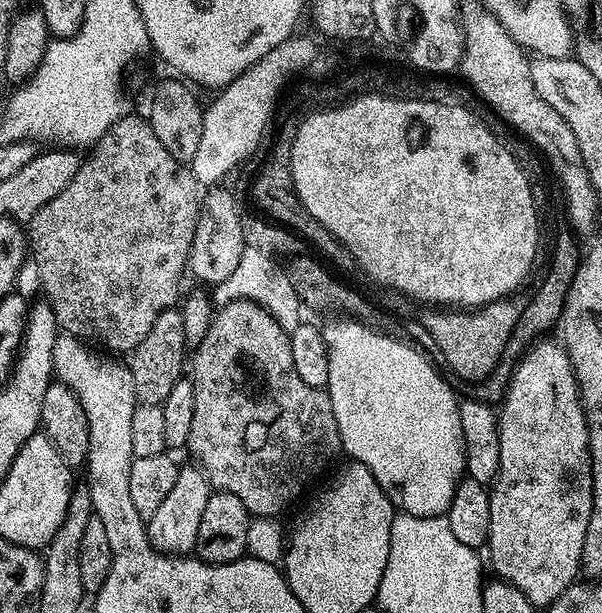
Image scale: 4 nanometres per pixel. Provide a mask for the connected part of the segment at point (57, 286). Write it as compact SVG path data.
M122 115L103 134L97 144L93 145L92 151L89 153L89 155L91 154L90 160L83 159L79 163L76 178L72 178L72 182L68 182L68 186L64 186L64 190L60 190L60 194L56 194L56 198L52 198L52 202L45 204L28 221L28 248L32 253L32 264L34 260L34 268L38 271L38 280L42 283L42 292L46 295L43 296L45 303L49 304L51 310L56 314L59 329L65 335L77 336L87 342L93 342L95 345L103 344L103 346L98 346L114 354L122 354L118 352L133 353L134 348L140 346L140 342L144 342L148 330L152 330L156 318L160 318L160 314L164 310L173 308L179 303L178 283L181 282L182 275L185 277L188 272L190 247L194 241L200 207L200 185L194 179L193 172L183 161L172 158L172 154L168 154L164 142L160 142L160 138L156 138L149 119L142 117L141 120L138 116L130 115Z

